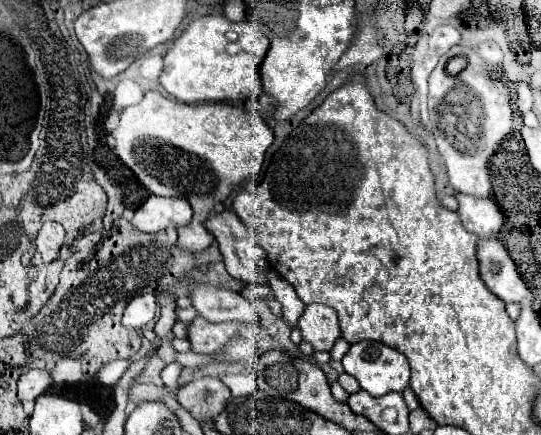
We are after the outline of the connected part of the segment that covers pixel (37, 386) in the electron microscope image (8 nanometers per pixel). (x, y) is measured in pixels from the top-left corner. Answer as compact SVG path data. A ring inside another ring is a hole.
M27 370L19 378L17 396L19 396L19 400L35 400L49 386L53 386L53 378L51 378L51 374L47 370Z

